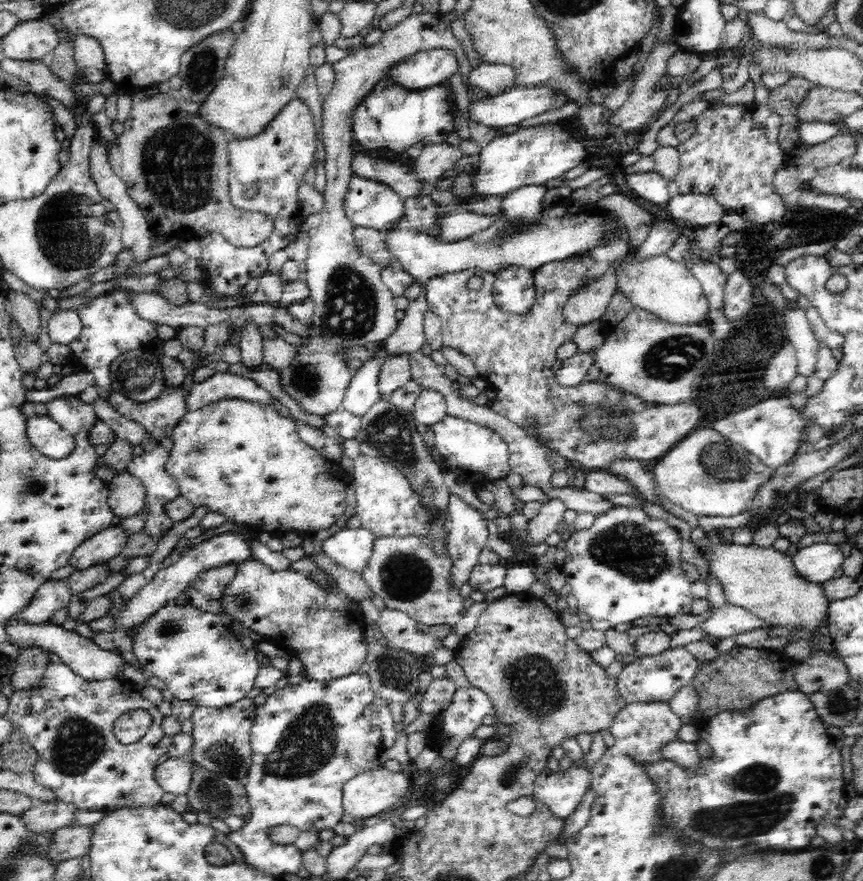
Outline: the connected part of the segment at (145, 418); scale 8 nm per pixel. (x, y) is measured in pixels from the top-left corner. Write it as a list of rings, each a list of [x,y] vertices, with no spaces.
[[[183,385],[166,387],[156,398],[146,402],[132,400],[126,395],[112,390],[112,392],[110,392],[110,396],[108,396],[108,402],[112,405],[112,407],[114,407],[114,409],[116,409],[116,411],[126,417],[126,419],[140,423],[140,425],[142,425],[148,433],[153,435],[154,439],[172,439],[173,426],[188,412],[188,407],[186,407],[186,396],[188,396],[188,392],[190,390],[190,387],[188,390],[185,390]]]

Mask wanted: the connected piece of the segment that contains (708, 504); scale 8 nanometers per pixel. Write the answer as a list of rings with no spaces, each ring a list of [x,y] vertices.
[[[698,426],[666,453],[652,470],[661,494],[696,516],[736,516],[747,510],[756,489],[774,472],[757,456],[741,450],[708,426]]]

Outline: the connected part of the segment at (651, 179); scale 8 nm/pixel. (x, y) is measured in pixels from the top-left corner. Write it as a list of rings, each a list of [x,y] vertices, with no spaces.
[[[655,171],[628,175],[628,186],[638,196],[642,196],[644,200],[650,200],[656,205],[668,204],[672,197],[673,185]]]

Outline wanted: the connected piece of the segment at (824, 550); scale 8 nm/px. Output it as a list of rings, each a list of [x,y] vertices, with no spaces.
[[[815,542],[798,549],[791,557],[800,578],[808,583],[821,584],[835,577],[845,558],[839,545],[830,542]]]

